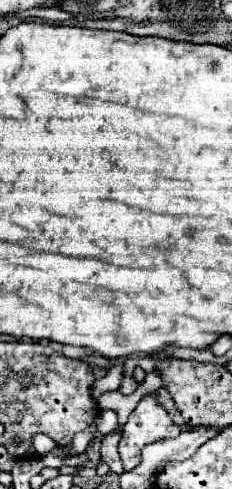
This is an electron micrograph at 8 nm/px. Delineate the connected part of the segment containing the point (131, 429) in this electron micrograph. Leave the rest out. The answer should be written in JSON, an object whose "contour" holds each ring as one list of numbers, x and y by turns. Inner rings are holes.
{"contour":[[156,392,142,396,136,410,122,428,118,446,124,470,132,470,141,461,141,450,147,444,179,435,179,427,172,421,168,410,156,400]]}

